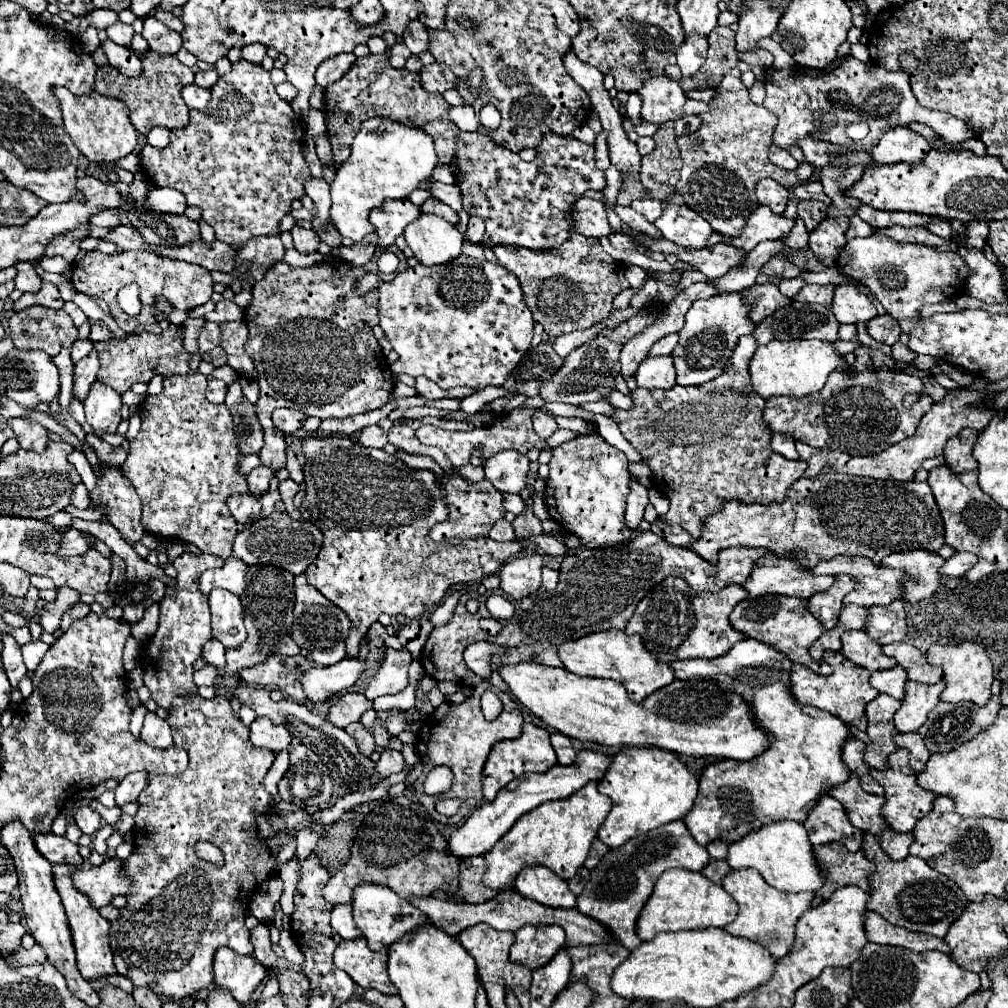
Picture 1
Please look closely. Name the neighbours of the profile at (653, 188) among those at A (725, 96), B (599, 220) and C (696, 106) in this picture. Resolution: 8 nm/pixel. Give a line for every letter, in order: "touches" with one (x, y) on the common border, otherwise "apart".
A: touches (679, 150)
B: apart
C: touches (693, 114)

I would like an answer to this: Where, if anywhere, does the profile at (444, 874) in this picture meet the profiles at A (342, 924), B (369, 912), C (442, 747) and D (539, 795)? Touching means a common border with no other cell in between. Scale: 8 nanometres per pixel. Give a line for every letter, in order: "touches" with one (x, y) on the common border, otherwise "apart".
A: touches (342, 903)
B: touches (377, 884)
C: touches (427, 810)
D: touches (451, 851)

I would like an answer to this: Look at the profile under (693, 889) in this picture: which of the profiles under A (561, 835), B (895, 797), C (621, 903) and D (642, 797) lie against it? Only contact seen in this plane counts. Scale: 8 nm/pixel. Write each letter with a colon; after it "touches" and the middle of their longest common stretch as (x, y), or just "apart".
A: apart
B: apart
C: touches (652, 893)
D: apart

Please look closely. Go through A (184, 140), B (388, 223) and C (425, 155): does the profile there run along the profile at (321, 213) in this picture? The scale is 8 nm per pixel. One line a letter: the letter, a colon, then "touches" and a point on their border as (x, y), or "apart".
A: touches (304, 185)
B: apart
C: touches (331, 203)

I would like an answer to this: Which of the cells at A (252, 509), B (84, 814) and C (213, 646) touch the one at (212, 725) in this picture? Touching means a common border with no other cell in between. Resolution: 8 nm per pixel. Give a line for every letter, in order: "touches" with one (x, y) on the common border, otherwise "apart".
A: apart
B: apart
C: apart

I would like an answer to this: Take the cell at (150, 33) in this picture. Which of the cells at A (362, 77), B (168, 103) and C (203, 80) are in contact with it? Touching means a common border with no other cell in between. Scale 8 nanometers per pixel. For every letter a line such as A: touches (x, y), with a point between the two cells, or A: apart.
A: apart
B: touches (162, 54)
C: apart

